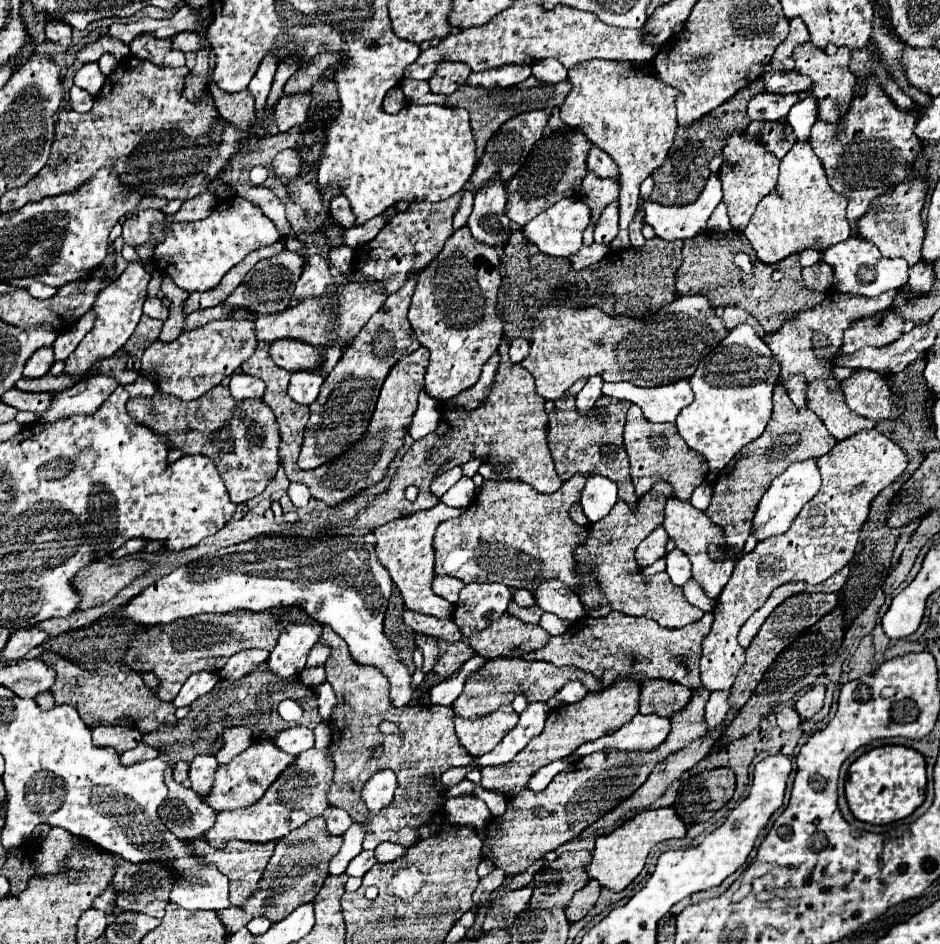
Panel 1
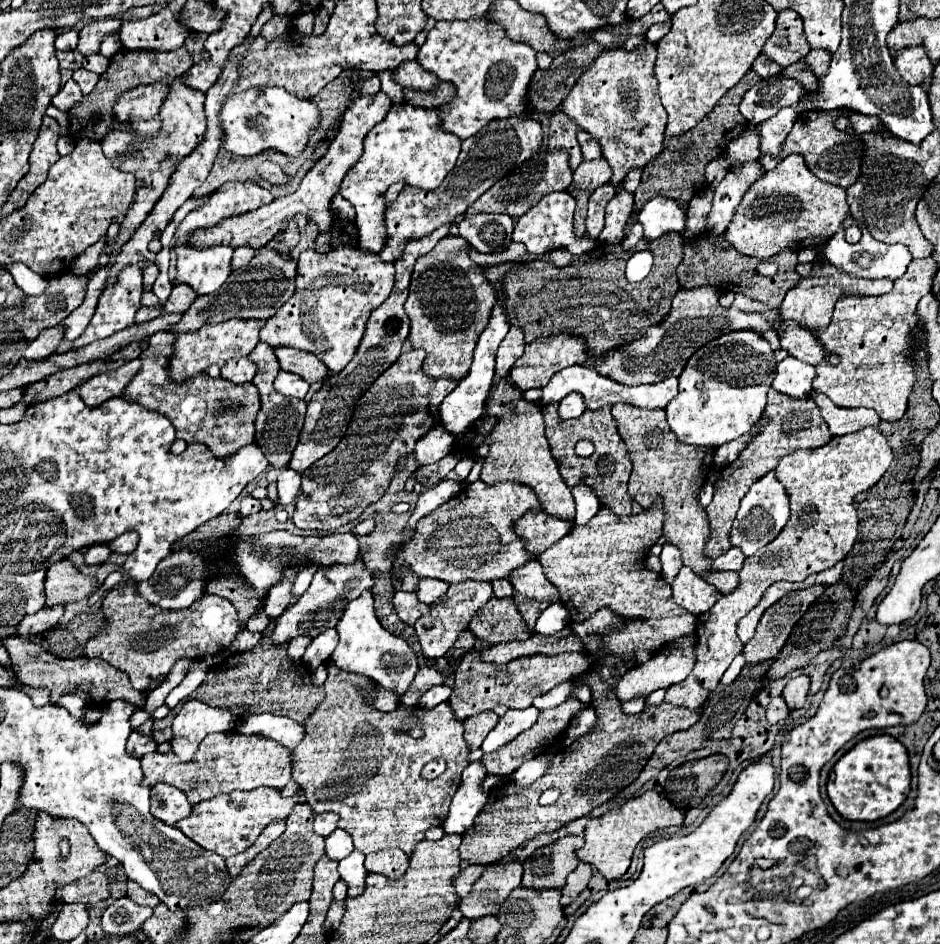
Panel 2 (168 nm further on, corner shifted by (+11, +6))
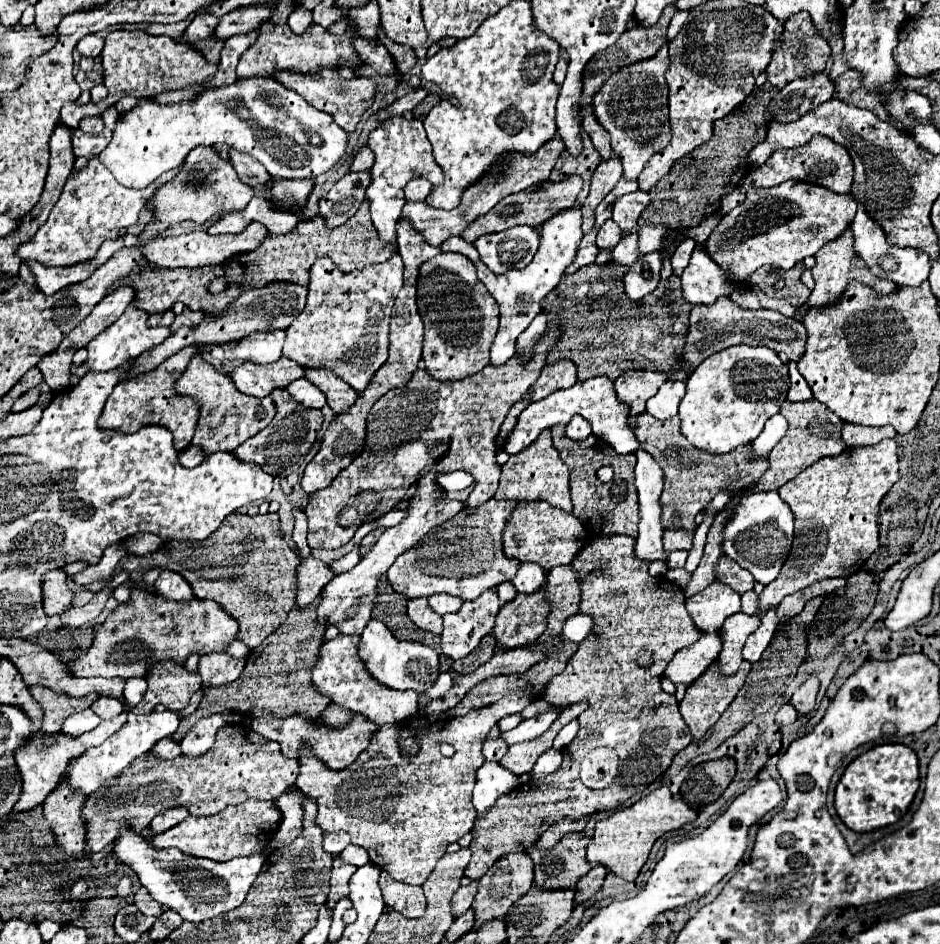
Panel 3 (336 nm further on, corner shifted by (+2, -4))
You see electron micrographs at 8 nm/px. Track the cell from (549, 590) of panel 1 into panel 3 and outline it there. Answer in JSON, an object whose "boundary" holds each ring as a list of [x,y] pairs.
{"boundary":[[[523,562],[511,582],[517,588],[517,592],[531,594],[543,584],[543,580],[545,580],[545,570],[541,566],[537,566],[533,562]]]}

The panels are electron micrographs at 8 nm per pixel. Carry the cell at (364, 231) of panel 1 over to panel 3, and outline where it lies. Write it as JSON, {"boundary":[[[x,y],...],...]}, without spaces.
{"boundary":[[[423,178],[411,180],[411,182],[405,186],[405,198],[407,198],[407,200],[425,200],[425,198],[429,196],[431,188],[433,188],[433,184],[431,184],[429,180],[423,180]]]}

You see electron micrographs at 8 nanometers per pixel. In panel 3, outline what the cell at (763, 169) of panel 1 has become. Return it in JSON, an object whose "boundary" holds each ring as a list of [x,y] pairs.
{"boundary":[[[733,190],[731,194],[727,194],[721,202],[721,214],[729,214],[735,206],[739,206],[745,200],[745,194],[741,190]]]}

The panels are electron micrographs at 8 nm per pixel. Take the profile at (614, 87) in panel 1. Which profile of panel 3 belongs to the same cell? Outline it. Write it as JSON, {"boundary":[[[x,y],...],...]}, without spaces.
{"boundary":[[[663,46],[657,52],[657,56],[617,70],[613,76],[607,78],[607,82],[593,96],[593,108],[597,120],[611,134],[613,152],[617,152],[617,156],[621,158],[625,178],[629,180],[635,180],[641,174],[645,162],[657,150],[663,150],[669,144],[671,128],[667,118],[669,114],[667,110],[669,92],[665,82],[667,68],[669,68],[669,54],[667,54],[667,46]]]}

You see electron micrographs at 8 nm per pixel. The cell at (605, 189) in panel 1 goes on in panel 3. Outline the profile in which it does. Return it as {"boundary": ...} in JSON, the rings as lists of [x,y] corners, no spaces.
{"boundary":[[[617,156],[603,160],[597,166],[597,170],[591,178],[591,192],[589,192],[589,196],[587,196],[587,200],[581,208],[581,212],[583,212],[583,224],[581,224],[583,234],[593,230],[593,226],[595,226],[595,216],[593,216],[595,206],[615,188],[615,184],[619,182],[621,176],[623,176],[623,168],[621,168],[621,160]]]}

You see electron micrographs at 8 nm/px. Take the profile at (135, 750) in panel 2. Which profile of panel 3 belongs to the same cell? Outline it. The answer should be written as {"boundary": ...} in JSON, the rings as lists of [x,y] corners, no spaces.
{"boundary":[[[163,738],[161,742],[157,742],[157,746],[153,746],[151,752],[159,758],[177,758],[181,754],[181,746],[173,738]]]}

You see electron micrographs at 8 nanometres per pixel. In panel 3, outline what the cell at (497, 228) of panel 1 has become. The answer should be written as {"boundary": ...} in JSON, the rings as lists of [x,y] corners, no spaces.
{"boundary":[[[515,226],[477,238],[475,248],[491,272],[505,274],[515,268],[525,268],[533,260],[539,248],[539,234],[531,226]]]}

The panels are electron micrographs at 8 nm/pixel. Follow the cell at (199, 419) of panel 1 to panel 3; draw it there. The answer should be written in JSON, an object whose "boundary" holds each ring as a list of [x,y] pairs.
{"boundary":[[[203,356],[191,358],[183,378],[177,380],[177,392],[189,394],[201,406],[201,416],[199,416],[197,430],[195,430],[191,444],[201,446],[205,454],[233,452],[241,442],[249,440],[251,436],[255,436],[263,428],[267,428],[275,416],[275,404],[269,396],[267,398],[255,398],[255,396],[241,394],[235,388],[231,376],[219,374],[209,362],[205,362]]]}

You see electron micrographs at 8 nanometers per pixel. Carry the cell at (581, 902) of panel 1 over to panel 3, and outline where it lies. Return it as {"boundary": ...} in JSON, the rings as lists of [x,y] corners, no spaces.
{"boundary":[[[599,864],[599,866],[593,866],[585,876],[581,876],[581,880],[575,886],[575,902],[577,904],[587,902],[603,886],[605,874],[607,874],[607,868]]]}

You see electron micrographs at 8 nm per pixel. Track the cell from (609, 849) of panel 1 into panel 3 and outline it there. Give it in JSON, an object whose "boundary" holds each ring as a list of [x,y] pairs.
{"boundary":[[[661,786],[635,802],[629,808],[617,810],[605,820],[599,820],[595,824],[595,834],[591,842],[587,844],[587,860],[591,864],[603,864],[607,870],[615,872],[623,880],[635,880],[639,876],[639,870],[649,858],[649,852],[659,836],[665,832],[671,832],[685,822],[693,822],[697,818],[697,810],[691,808],[683,800],[675,800],[667,786]]]}

